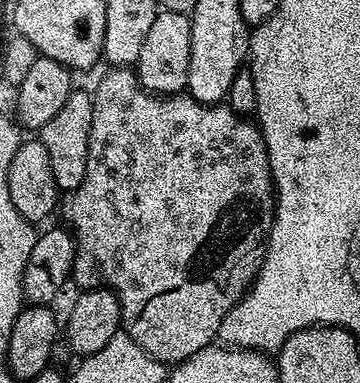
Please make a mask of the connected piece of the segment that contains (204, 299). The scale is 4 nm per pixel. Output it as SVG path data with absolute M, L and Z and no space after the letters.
M110 68L107 76L98 84L98 89L93 89L94 109L92 110L92 134L88 138L88 174L86 181L75 188L70 200L70 220L74 223L72 227L72 235L74 238L74 271L72 273L73 283L79 284L79 289L100 288L105 285L110 291L118 295L120 302L120 314L122 315L121 331L132 338L132 342L136 342L136 346L140 346L154 360L159 360L161 364L173 366L181 364L182 361L188 359L192 354L196 354L201 348L209 348L215 343L220 326L224 322L224 318L228 314L228 310L232 310L232 306L236 306L242 301L242 295L250 289L254 282L254 277L258 275L258 270L262 266L262 256L266 252L266 237L270 234L270 227L274 221L274 201L276 193L274 190L274 182L270 179L270 159L268 158L268 150L266 143L262 137L262 130L257 123L251 122L247 117L237 116L229 106L211 106L209 104L201 104L199 100L194 100L189 94L179 94L176 96L160 97L155 96L146 91L139 82L137 75L129 68Z

